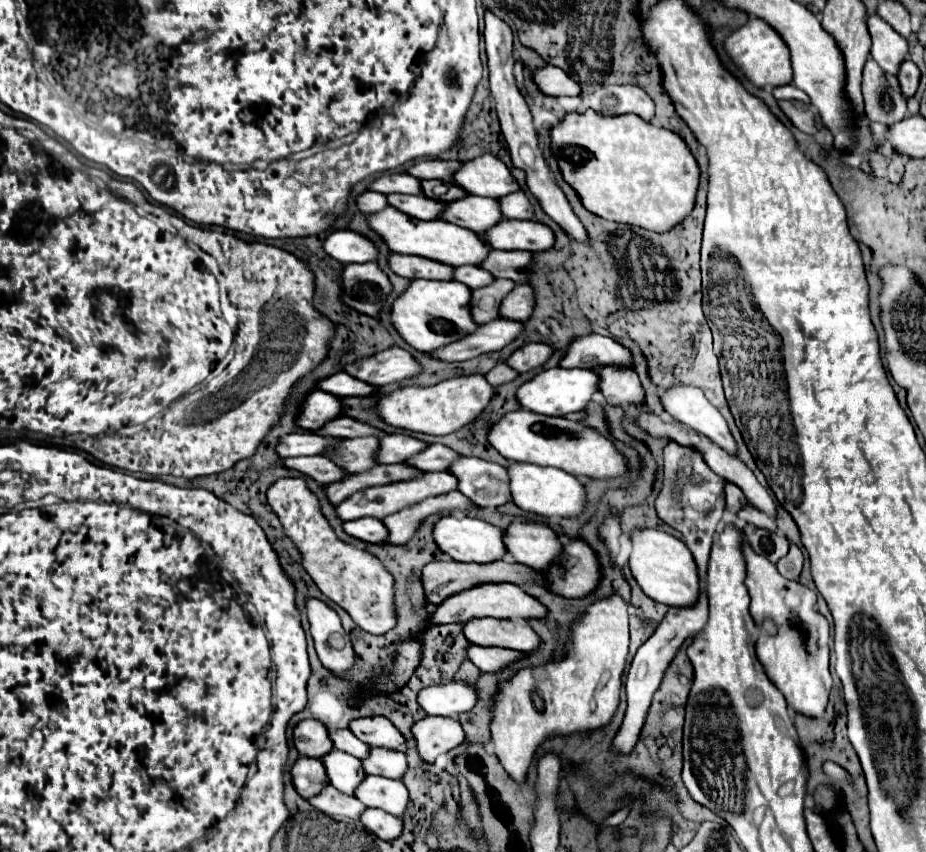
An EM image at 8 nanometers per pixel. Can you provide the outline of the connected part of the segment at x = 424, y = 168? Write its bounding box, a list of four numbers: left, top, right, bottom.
[407,160,463,180]

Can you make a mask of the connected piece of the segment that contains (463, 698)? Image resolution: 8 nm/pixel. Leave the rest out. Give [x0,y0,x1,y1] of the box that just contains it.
[419,680,477,716]

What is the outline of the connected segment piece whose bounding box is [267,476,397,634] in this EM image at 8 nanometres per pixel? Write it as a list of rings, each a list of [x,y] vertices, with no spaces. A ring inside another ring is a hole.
[[[303,476],[279,478],[267,490],[267,500],[279,516],[285,534],[293,538],[303,554],[303,568],[309,572],[319,590],[347,610],[357,626],[369,634],[385,634],[397,626],[395,608],[395,578],[387,572],[383,562],[367,550],[347,544],[337,538],[329,520],[321,512],[319,498],[309,490]]]

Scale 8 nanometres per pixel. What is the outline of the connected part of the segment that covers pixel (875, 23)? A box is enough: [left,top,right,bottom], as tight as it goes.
[867,16,909,76]

